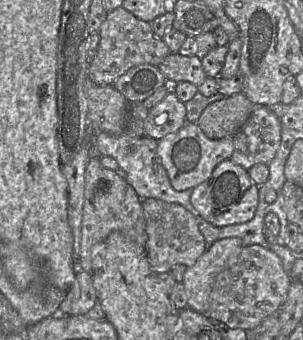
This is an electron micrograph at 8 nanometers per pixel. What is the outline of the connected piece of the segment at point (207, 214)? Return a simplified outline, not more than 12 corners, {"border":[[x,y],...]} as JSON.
{"border":[[227,159],[190,200],[224,227],[250,221],[259,192],[247,170]]}

